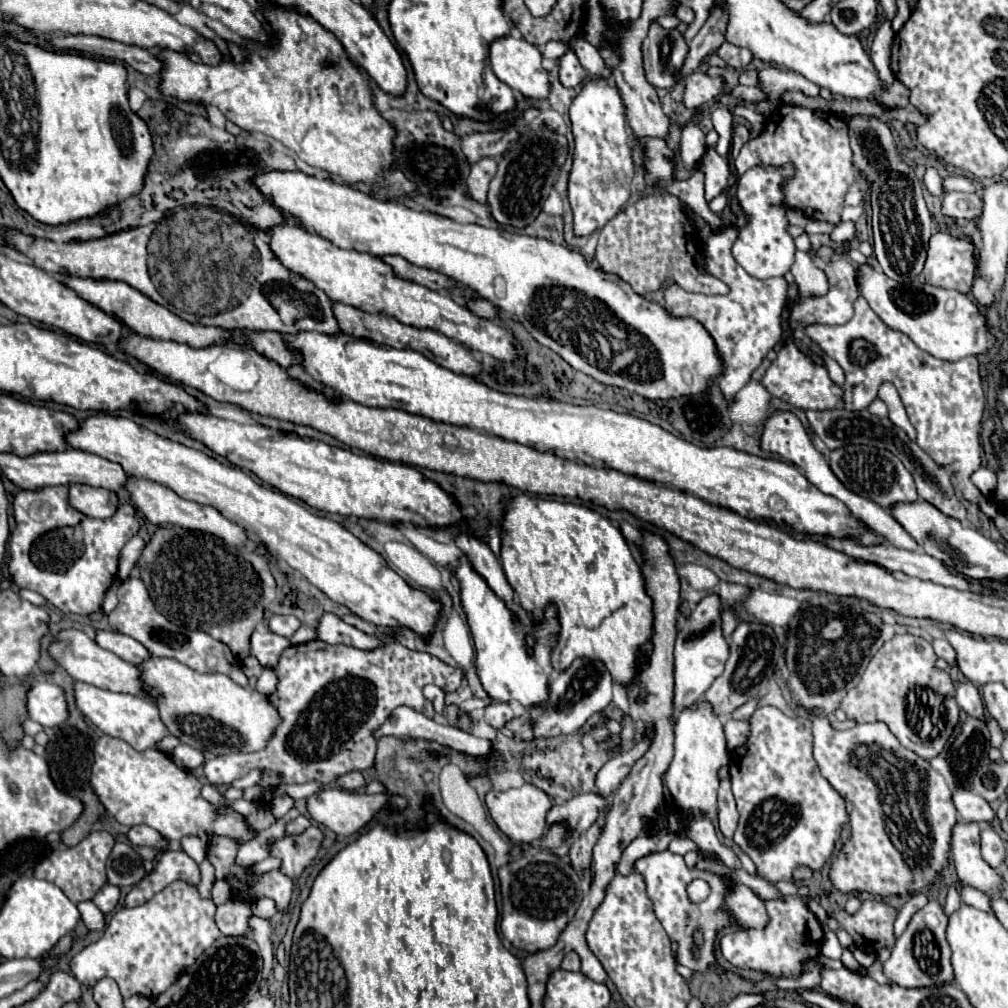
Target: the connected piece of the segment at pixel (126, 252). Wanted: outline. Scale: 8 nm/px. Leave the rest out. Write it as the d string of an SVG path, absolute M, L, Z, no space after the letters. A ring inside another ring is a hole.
M154 223L146 225L146 227L138 227L132 231L124 231L112 237L104 237L104 239L92 239L92 241L76 241L76 243L54 243L48 239L32 239L26 237L18 231L10 231L6 233L6 241L20 253L24 253L26 257L30 257L34 261L36 267L44 269L44 271L52 271L58 275L64 273L76 273L76 277L108 277L108 281L124 281L128 285L132 285L134 289L140 289L140 293L144 293L146 297L150 297L152 301L164 305L166 309L174 311L176 309L164 301L158 291L154 289L150 275L148 275L148 267L146 267L146 245L148 239L154 231Z

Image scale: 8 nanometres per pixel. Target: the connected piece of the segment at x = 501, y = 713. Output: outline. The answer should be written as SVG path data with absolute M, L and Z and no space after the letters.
M494 701L492 705L488 705L488 707L484 709L484 715L482 715L482 719L484 719L488 725L496 727L496 729L502 729L502 725L504 725L510 717L514 717L514 713L510 711L508 703L500 703L500 701Z

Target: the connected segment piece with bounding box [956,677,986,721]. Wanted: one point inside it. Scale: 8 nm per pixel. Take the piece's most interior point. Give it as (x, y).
(967, 696)

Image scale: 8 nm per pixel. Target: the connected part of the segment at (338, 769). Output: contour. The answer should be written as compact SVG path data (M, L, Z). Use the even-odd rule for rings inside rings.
M318 639L288 647L282 653L278 665L274 667L274 673L278 677L278 687L270 695L270 701L278 709L282 723L278 725L274 737L270 739L264 751L230 753L204 763L204 775L211 784L230 786L234 780L244 777L250 769L272 769L280 773L282 779L264 777L260 785L278 787L282 783L308 783L308 781L330 785L332 781L336 781L340 775L348 771L370 769L374 765L374 755L376 755L376 739L372 737L372 731L378 729L392 715L392 709L406 705L432 719L434 709L432 703L422 697L422 687L434 683L440 685L446 693L450 693L460 687L464 677L462 669L450 667L430 653L410 651L398 641L388 641L382 647L362 651L362 649L352 649L350 645L328 645Z

